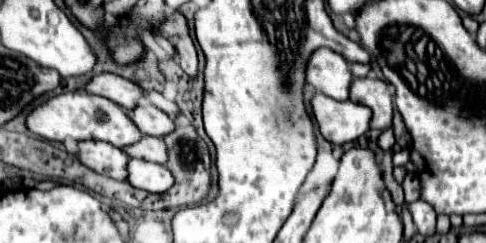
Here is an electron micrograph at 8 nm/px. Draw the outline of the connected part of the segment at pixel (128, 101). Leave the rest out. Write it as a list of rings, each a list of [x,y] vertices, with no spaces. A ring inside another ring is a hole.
[[[113,73],[95,75],[87,85],[87,93],[107,97],[107,99],[115,101],[117,105],[121,105],[127,113],[131,113],[135,109],[135,105],[145,101],[145,89],[141,89],[137,83],[123,79],[119,75],[113,75]]]

